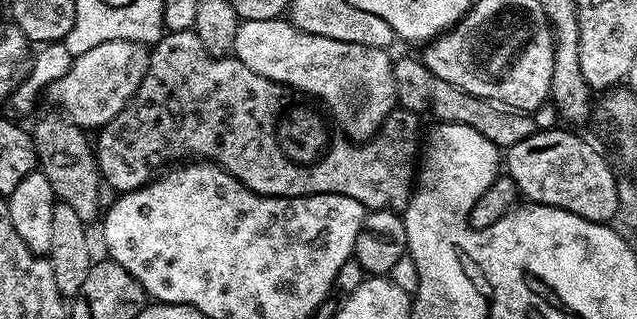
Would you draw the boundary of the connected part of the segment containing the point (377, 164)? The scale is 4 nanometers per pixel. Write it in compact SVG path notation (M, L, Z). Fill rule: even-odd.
M192 30L187 32L166 31L164 35L165 37L157 45L152 45L149 53L147 74L143 78L143 82L139 82L139 90L135 90L135 94L129 99L127 106L123 106L123 110L119 110L119 114L115 114L115 118L111 118L111 122L107 122L96 133L97 140L95 136L97 168L101 172L102 181L108 187L110 184L115 190L114 193L120 194L122 192L130 192L136 188L142 188L144 184L148 184L150 180L154 179L170 162L185 162L190 158L200 158L202 161L212 162L219 165L220 168L227 169L236 180L243 182L251 191L257 192L261 196L318 196L326 192L327 194L339 194L347 198L355 198L355 202L359 202L366 210L390 208L390 210L398 214L404 213L413 191L415 169L419 164L419 136L417 140L417 131L420 130L421 121L423 121L420 115L404 110L394 110L382 122L381 129L373 136L370 136L368 140L351 142L350 137L340 130L335 130L334 125L327 119L326 113L316 103L303 98L302 93L288 88L285 84L279 84L276 80L263 78L263 74L255 74L255 70L247 70L247 66L243 66L243 62L239 62L237 57L232 54L228 56L212 56L205 49L196 32ZM224 104L225 128L213 128L217 124L217 111Z

